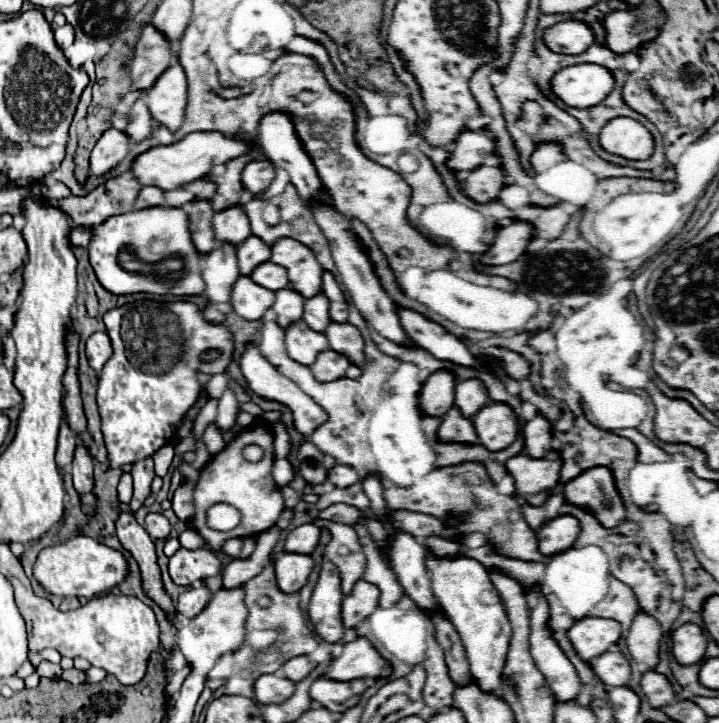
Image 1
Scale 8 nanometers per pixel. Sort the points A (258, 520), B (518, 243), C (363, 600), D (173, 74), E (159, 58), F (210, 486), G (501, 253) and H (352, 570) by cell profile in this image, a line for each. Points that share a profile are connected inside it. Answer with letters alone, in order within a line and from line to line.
A F
B G
C
D
E
H

